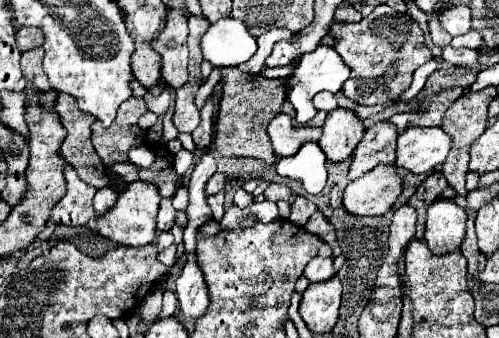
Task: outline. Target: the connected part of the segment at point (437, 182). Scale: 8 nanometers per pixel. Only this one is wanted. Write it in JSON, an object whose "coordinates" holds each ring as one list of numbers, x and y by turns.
{"coordinates":[[431,173,415,191,415,195,409,199,409,205,417,209,419,219,417,219,417,239,423,239,423,229,425,229,425,213,427,207,441,195,441,191,447,187,447,181,441,173]]}

